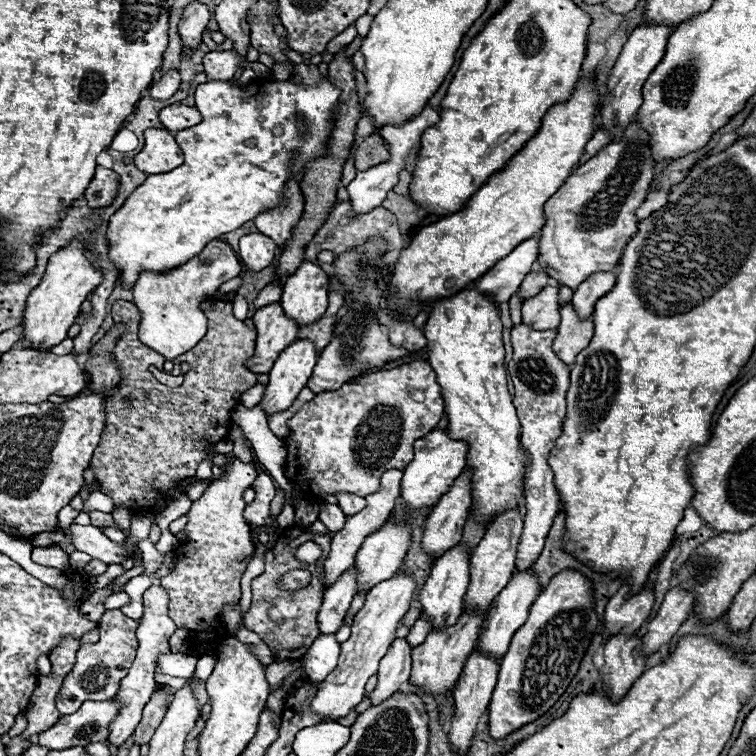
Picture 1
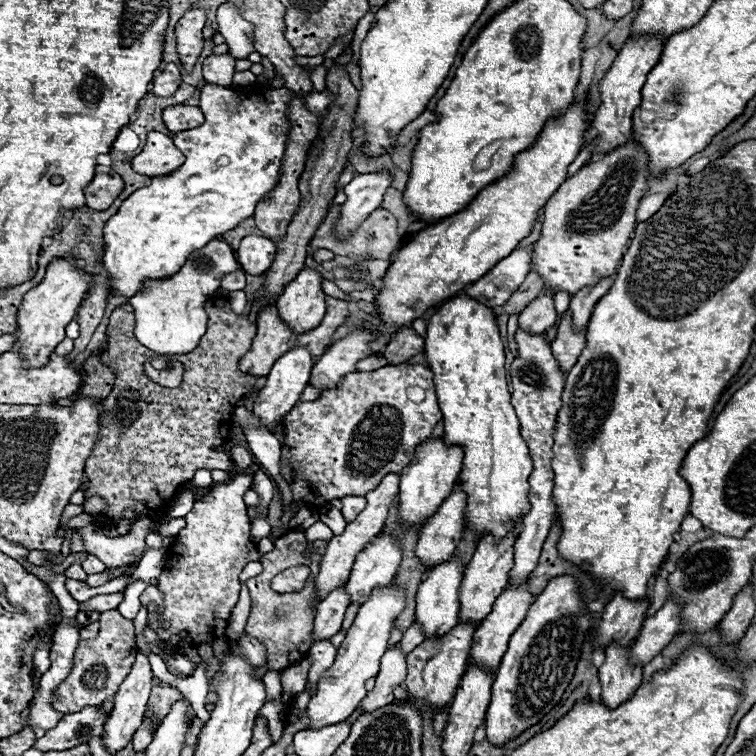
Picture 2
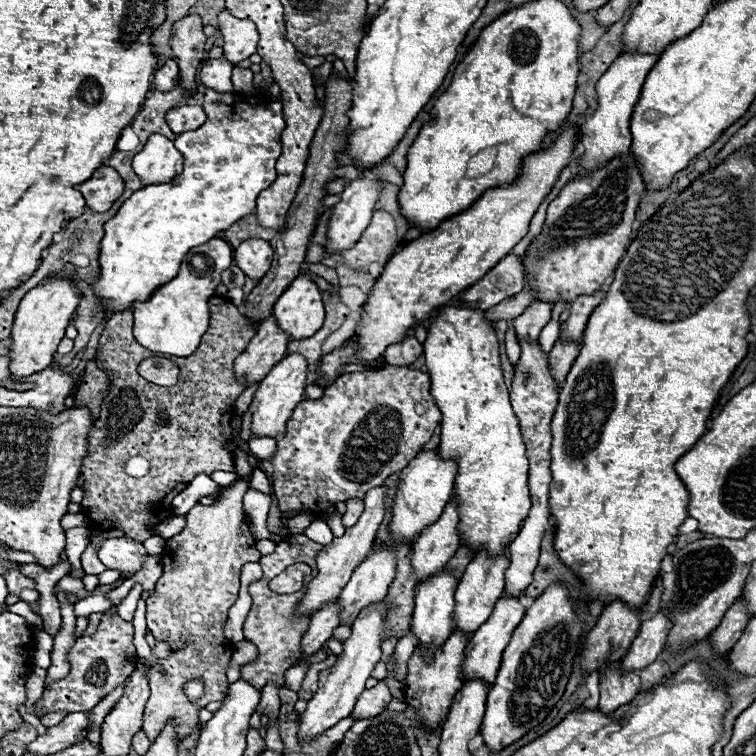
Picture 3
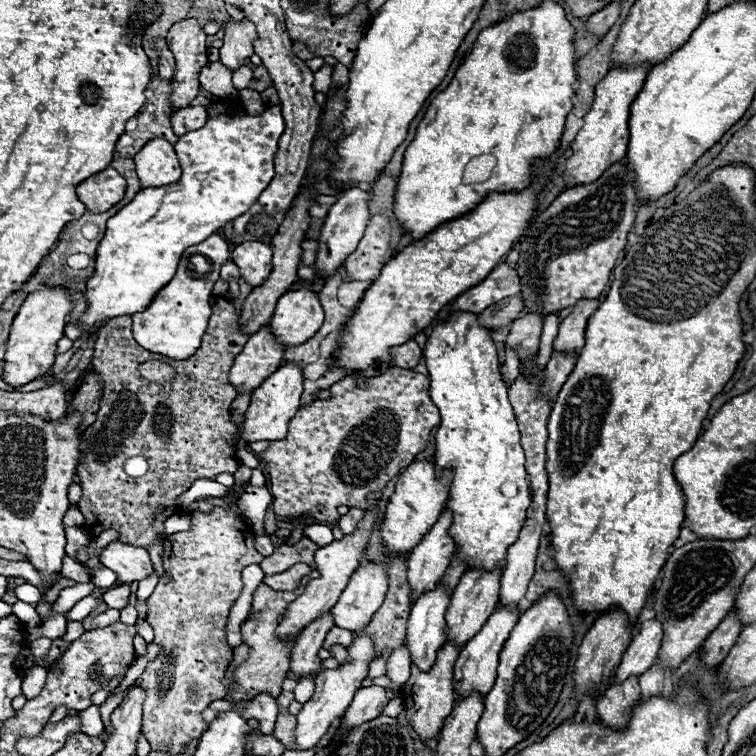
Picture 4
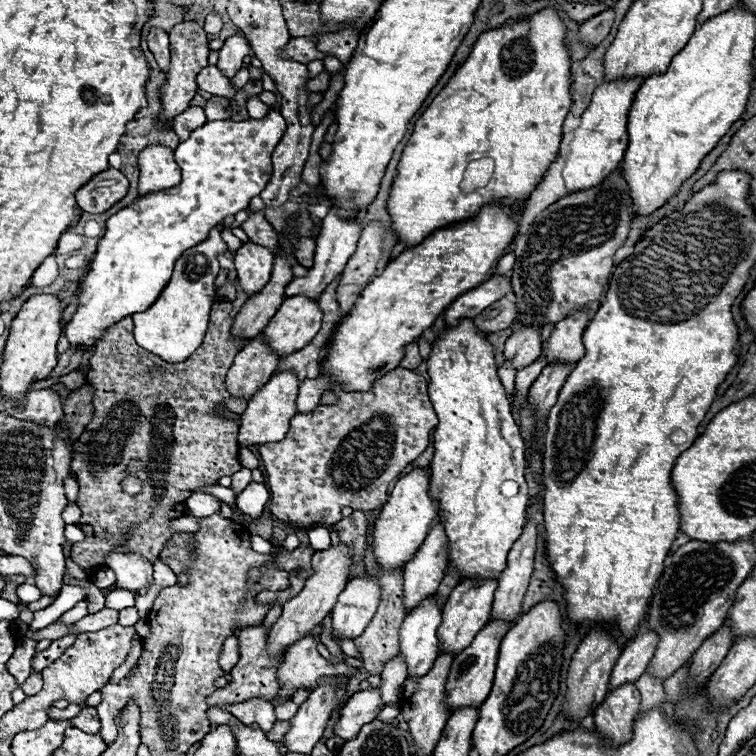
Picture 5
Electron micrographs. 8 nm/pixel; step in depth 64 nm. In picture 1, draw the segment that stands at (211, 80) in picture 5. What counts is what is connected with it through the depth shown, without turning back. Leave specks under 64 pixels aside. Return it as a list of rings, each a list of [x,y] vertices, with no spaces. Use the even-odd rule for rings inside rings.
[[[216,50],[208,52],[204,56],[204,72],[208,80],[224,80],[228,82],[234,72],[238,70],[240,62],[244,62],[244,56],[236,50]]]

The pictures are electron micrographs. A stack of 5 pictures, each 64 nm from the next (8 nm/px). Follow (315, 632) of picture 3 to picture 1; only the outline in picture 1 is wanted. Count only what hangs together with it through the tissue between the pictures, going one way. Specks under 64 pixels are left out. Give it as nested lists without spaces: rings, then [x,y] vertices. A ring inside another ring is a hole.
[[[352,566],[334,584],[326,588],[324,602],[318,614],[322,634],[334,634],[342,626],[356,592],[358,592],[358,570],[356,566]]]

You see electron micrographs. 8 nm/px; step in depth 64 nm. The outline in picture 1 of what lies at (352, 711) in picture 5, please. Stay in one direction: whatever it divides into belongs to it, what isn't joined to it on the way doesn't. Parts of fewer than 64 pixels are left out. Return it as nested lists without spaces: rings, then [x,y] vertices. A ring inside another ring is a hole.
[[[396,638],[384,660],[380,660],[378,686],[370,694],[370,702],[380,704],[380,700],[386,700],[392,692],[400,690],[400,684],[410,680],[410,670],[412,670],[412,646],[404,638]]]

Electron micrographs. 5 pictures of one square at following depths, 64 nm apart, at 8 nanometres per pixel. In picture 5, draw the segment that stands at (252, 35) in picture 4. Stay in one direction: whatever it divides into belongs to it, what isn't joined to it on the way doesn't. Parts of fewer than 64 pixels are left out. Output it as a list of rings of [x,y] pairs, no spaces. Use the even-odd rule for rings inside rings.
[[[242,34],[228,36],[224,40],[224,46],[220,48],[218,66],[226,72],[228,78],[232,78],[244,66],[244,58],[248,54],[250,54],[250,46],[248,46],[246,36],[242,36]]]

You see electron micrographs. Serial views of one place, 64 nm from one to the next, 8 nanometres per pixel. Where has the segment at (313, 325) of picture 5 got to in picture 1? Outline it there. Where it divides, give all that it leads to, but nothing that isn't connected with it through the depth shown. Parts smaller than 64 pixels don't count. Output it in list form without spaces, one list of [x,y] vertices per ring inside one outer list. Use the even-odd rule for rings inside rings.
[[[304,260],[300,268],[294,274],[290,274],[282,286],[284,292],[280,302],[286,316],[292,316],[292,320],[296,320],[300,326],[308,324],[308,320],[316,320],[316,316],[320,316],[320,312],[324,312],[328,304],[328,284],[330,284],[330,276],[318,264]]]

